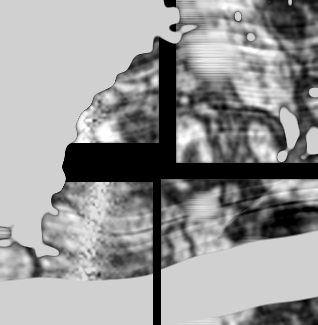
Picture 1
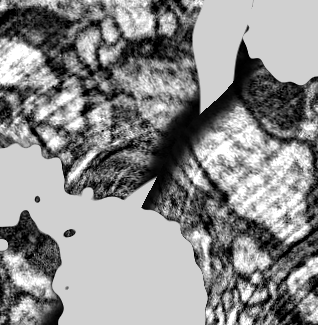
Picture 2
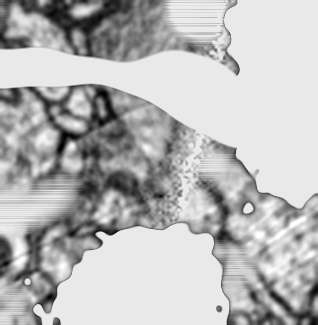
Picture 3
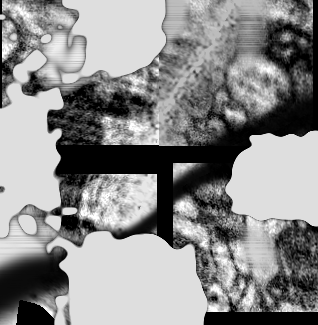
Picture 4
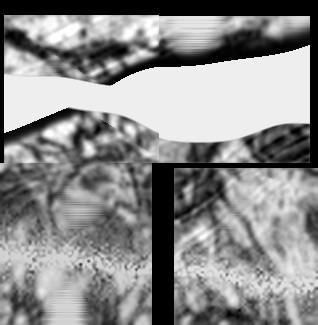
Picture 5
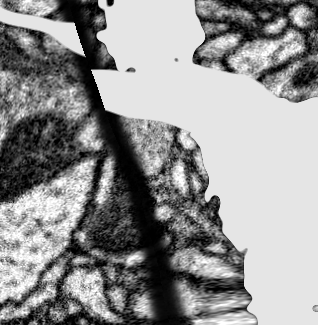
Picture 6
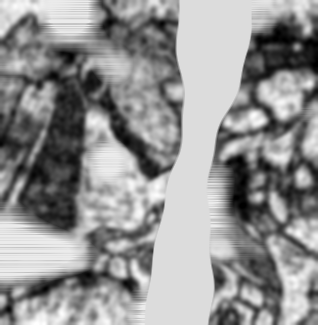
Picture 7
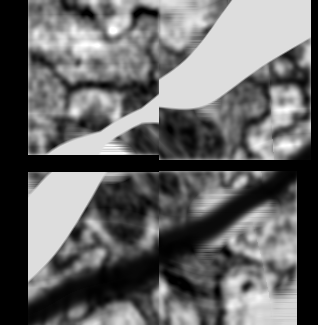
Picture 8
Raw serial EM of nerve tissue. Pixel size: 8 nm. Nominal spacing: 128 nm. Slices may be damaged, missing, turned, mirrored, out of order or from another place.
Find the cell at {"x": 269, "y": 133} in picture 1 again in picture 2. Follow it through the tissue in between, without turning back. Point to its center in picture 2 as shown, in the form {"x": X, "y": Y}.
{"x": 245, "y": 256}

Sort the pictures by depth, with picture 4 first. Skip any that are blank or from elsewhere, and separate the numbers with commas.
4, 8, 7, 6, 3, 5, 2, 1

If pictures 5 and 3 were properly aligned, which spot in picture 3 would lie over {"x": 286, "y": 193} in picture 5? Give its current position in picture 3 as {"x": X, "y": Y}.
{"x": 298, "y": 218}

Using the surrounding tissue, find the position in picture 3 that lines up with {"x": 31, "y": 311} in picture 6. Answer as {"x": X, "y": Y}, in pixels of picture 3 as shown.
{"x": 281, "y": 324}

